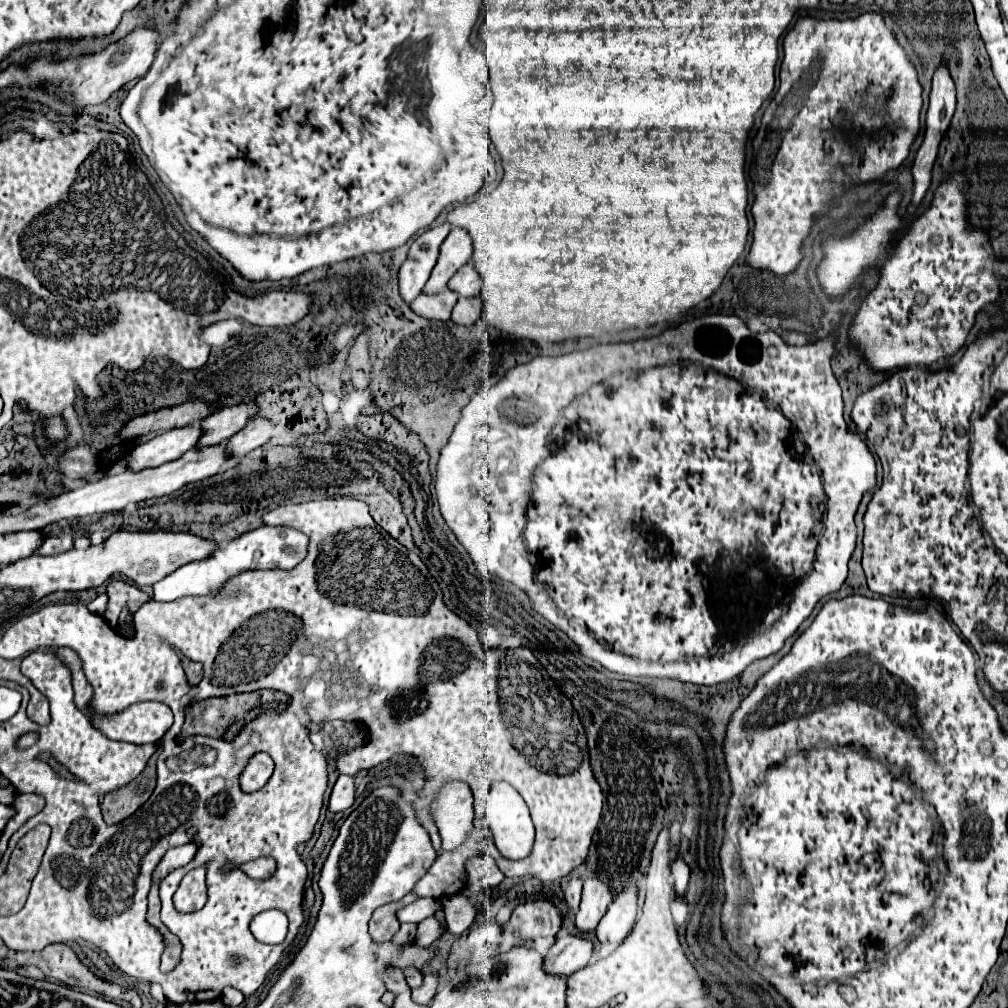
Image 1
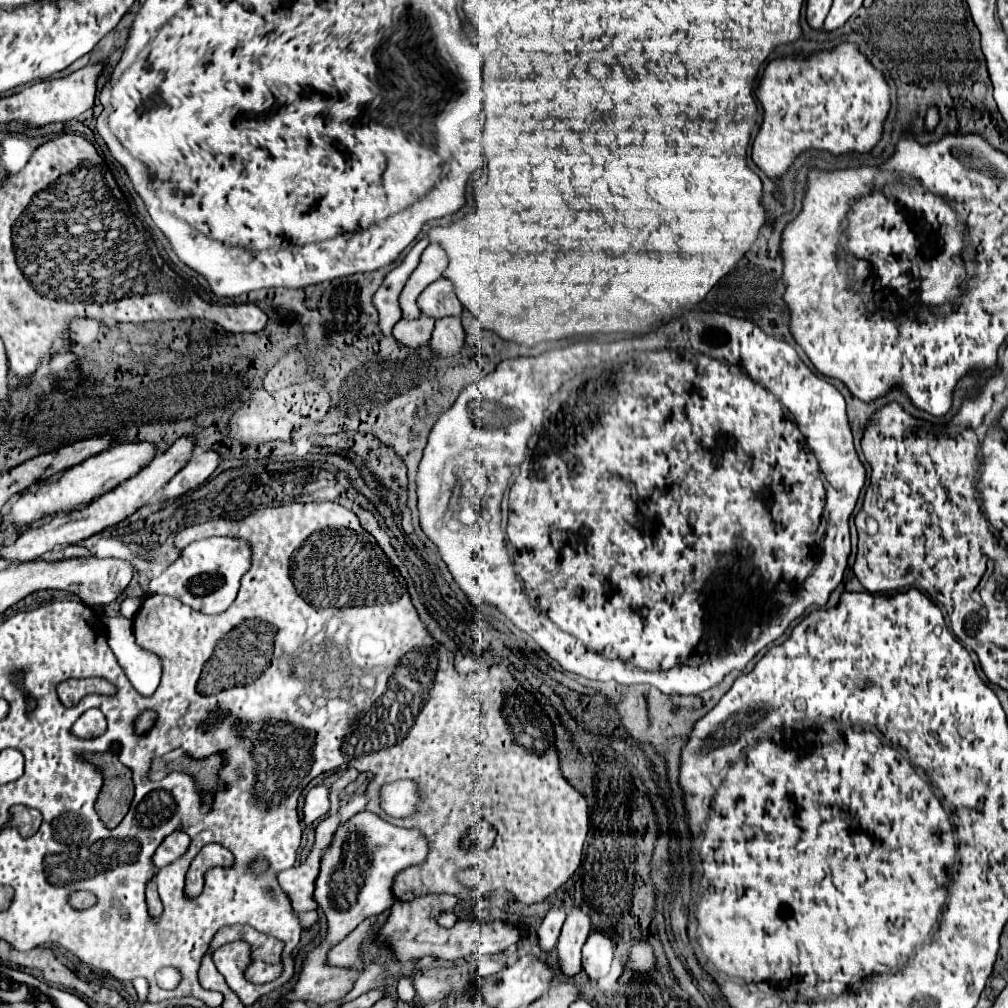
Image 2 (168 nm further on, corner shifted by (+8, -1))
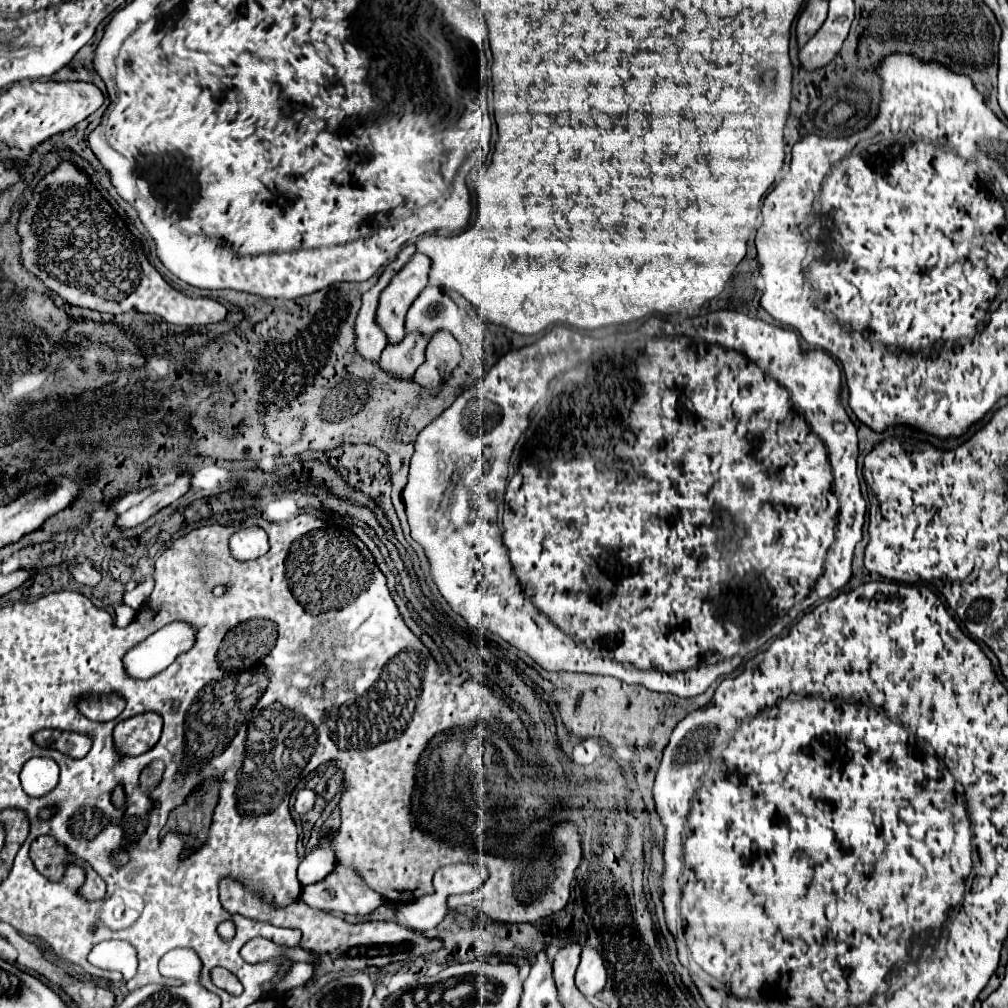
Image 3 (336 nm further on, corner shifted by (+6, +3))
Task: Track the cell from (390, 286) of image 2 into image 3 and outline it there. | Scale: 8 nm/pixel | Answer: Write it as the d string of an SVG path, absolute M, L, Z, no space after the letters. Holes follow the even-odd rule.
M407 245L399 251L399 255L395 257L395 261L391 261L385 271L381 273L379 281L367 291L363 293L361 299L361 309L357 313L355 319L355 353L371 363L379 361L383 349L387 347L385 335L381 333L381 329L377 329L377 323L373 321L375 317L375 307L379 301L379 293L389 285L389 281L393 279L393 275L411 259L411 255L415 253L415 245Z

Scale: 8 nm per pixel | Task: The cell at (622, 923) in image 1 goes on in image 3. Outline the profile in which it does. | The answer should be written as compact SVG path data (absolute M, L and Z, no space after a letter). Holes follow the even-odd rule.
M583 947L581 961L575 973L577 989L583 995L591 997L591 995L597 995L605 987L605 981L607 981L607 969L601 955L591 947Z

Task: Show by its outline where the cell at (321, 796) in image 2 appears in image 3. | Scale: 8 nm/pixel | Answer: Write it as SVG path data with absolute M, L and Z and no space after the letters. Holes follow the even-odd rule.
M301 789L301 791L297 793L297 799L295 799L295 811L297 811L299 815L307 813L307 811L313 807L315 797L317 797L315 791L311 791L311 789Z

